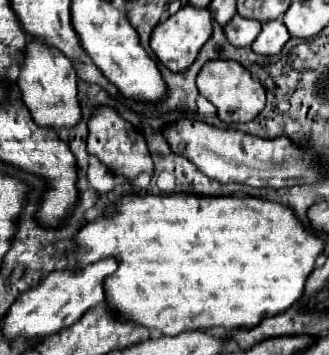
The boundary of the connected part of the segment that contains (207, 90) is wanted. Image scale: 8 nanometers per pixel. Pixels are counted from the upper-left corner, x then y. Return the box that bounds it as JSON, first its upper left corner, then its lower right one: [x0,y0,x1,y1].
[196,60,266,124]

